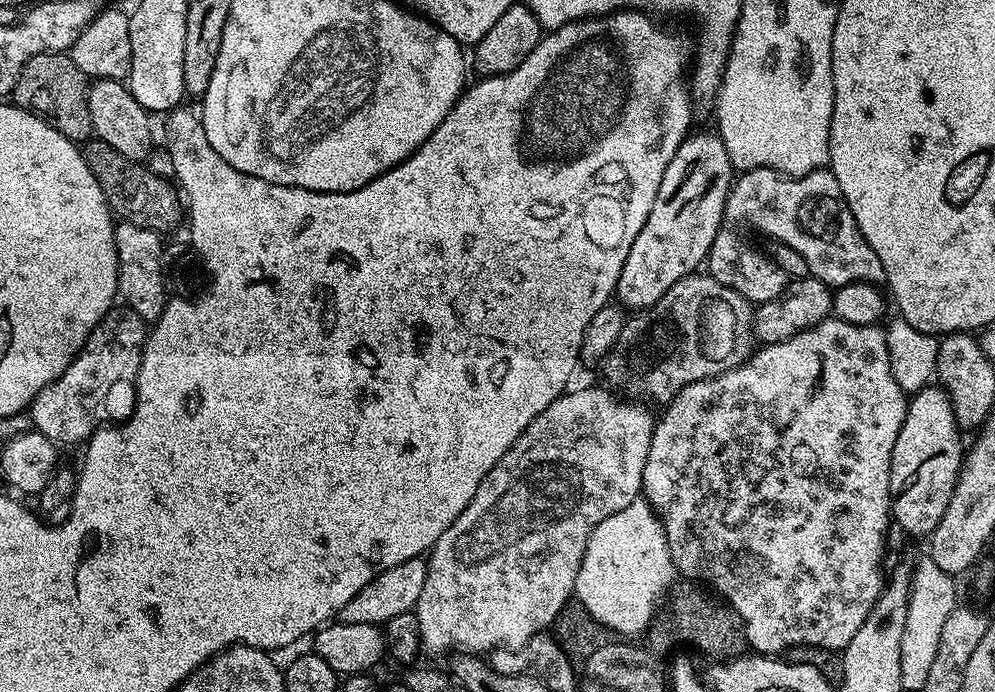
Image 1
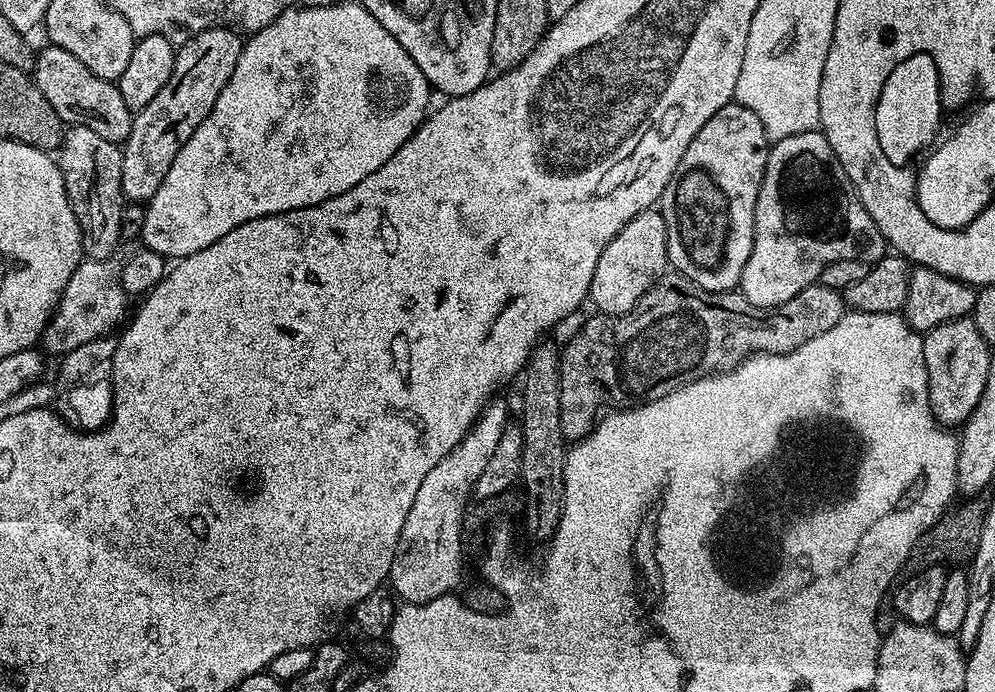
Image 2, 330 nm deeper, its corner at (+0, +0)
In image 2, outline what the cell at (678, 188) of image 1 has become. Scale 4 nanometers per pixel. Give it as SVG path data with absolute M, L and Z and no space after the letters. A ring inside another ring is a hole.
M738 103L727 104L714 114L694 134L694 142L686 146L678 170L670 178L666 190L660 196L658 211L664 215L668 235L668 262L681 276L690 278L707 292L731 292L739 285L746 258L754 246L754 210L758 202L758 190L768 161L770 141L758 122L754 110Z

